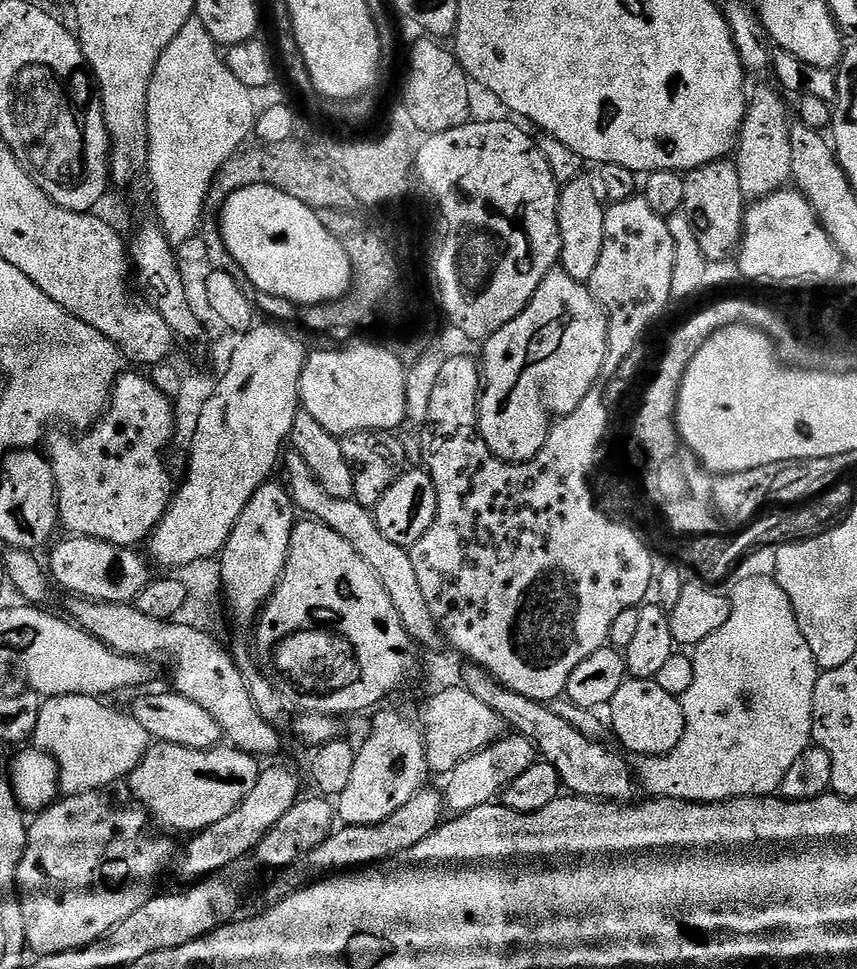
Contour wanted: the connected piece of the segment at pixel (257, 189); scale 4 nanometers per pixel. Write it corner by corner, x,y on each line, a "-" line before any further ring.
274,184
246,185
229,196
220,211
218,231
224,239
224,248
232,260
244,271
243,279
268,296
289,300
292,306
340,302
351,293
352,268
342,240
330,234
318,220
317,209
306,206
290,193

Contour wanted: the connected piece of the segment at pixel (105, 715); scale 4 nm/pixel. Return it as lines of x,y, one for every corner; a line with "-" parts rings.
54,696
45,699
40,705
38,724
31,743
52,756
56,770
60,773
59,795
66,797
104,790
107,784
115,780
123,781
142,762
153,738
127,711
119,712
103,699
95,696

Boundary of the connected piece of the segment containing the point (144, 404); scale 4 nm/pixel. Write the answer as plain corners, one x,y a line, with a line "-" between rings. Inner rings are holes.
125,371
117,376
115,384
112,386
112,399
99,420
96,421
91,430
85,431
81,440
75,440
72,436
56,436
48,444
46,455
52,461
52,469
54,470
54,482
56,483
56,504
60,508
60,524
65,533
73,536
89,536
90,538
98,538
105,540
111,544
123,544
125,546
140,546
147,541
152,535
153,530
160,525
160,519
163,518
164,512
168,509
174,495
174,480
168,477
168,472
164,469
164,447
172,440
172,435
176,432
176,412
172,409
173,399
165,394
156,383
154,383
147,375
139,376
136,372

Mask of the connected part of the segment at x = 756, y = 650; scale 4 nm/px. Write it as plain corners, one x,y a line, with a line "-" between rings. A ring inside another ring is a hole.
773,577
748,578
737,583
736,589
730,592
732,613
726,618
726,626
722,630
714,630
710,638
706,638
697,644
691,653
694,666
694,683
690,690
680,697
682,714
686,718
686,730
682,734
682,742
670,750
668,756
638,756
634,760
634,775
637,785
648,791
647,795
662,800
685,800
691,804
721,804
723,800
743,800
746,796
770,796
780,791
782,778
786,778
786,770
790,770
791,764
798,759
798,754
806,750
812,744
812,703
814,702
814,686
818,669
814,650
802,638
802,630
798,630
798,618
794,614
794,606
790,598
782,590
782,586
776,583

